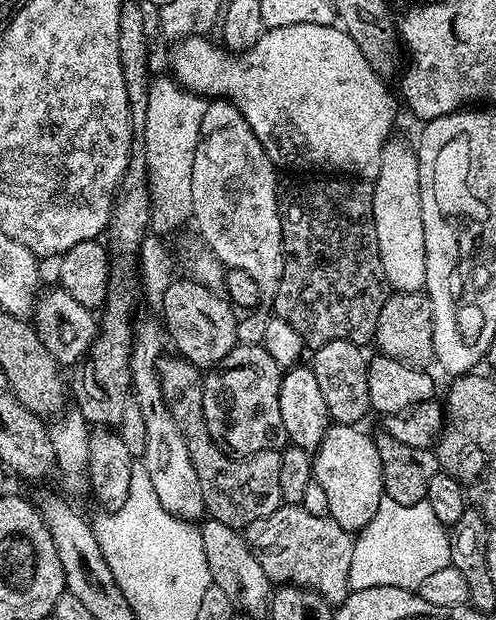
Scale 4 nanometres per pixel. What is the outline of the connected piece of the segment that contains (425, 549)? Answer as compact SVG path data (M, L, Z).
M383 496L376 515L372 515L372 523L354 537L352 567L348 571L351 590L368 587L417 590L425 577L451 564L450 534L451 530L436 519L426 500L405 505Z

